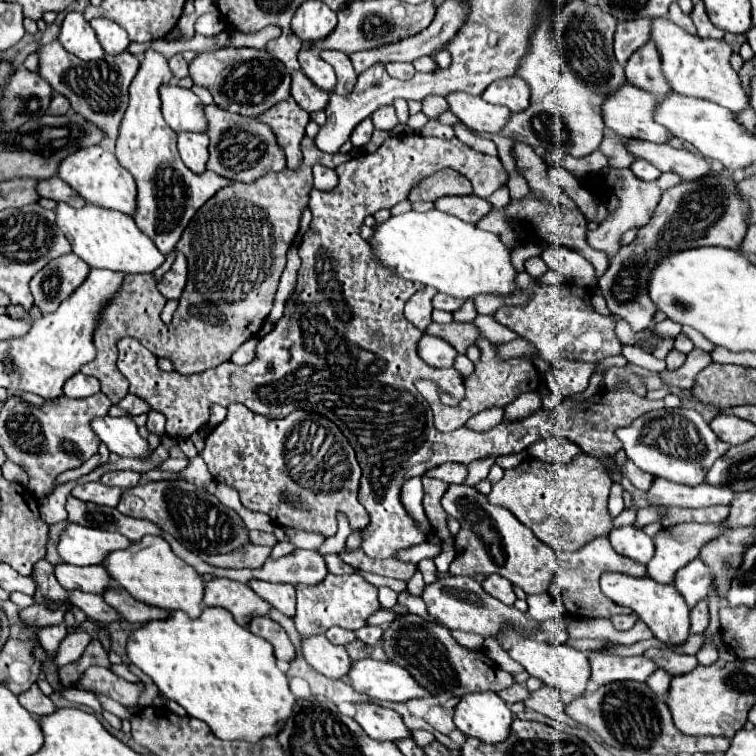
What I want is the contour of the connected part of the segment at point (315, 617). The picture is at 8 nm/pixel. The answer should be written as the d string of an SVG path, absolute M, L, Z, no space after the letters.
M328 575L320 585L296 585L298 603L296 603L296 629L302 637L312 637L318 633L326 633L328 627L340 625L344 629L356 631L366 625L366 617L380 609L378 589L364 581L360 575Z

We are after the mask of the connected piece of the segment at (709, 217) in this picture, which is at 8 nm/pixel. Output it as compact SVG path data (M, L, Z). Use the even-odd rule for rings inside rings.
M710 175L692 183L684 181L664 191L654 217L648 221L648 225L638 229L638 235L630 245L620 247L620 251L610 259L606 273L598 281L610 313L624 319L632 331L648 329L654 313L658 311L648 295L648 275L652 273L652 267L656 267L656 259L660 259L660 255L670 255L672 251L702 245L718 245L740 251L748 229L746 215L748 203L740 199L734 181L722 175Z

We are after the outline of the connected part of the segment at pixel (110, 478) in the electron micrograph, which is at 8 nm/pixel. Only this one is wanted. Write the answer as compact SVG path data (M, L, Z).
M110 471L110 473L104 473L100 477L100 481L104 485L116 485L116 487L128 489L128 487L136 487L140 483L140 473L136 473L136 471Z

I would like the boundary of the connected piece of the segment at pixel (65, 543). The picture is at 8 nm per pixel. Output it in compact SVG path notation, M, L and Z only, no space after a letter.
M68 523L68 527L60 537L58 553L66 563L86 567L86 565L102 565L108 553L126 549L128 545L130 539L126 539L120 533Z

